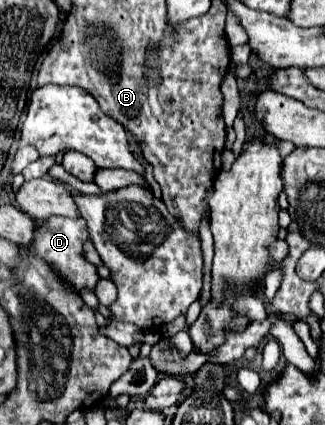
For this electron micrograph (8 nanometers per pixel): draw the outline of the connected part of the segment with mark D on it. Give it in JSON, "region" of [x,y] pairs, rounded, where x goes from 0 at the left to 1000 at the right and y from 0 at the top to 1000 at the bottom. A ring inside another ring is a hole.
{"region":[[[163,511],[132,525],[132,534],[114,534],[114,562],[102,562],[102,576],[65,581],[71,600],[120,600],[145,619],[157,619],[182,647],[231,675],[231,685],[249,685],[255,675],[286,680],[292,666],[305,661],[305,647],[292,638],[292,624],[280,624],[255,605],[255,567],[268,567],[268,544],[262,544],[262,520],[249,511],[212,515],[212,511]]]}

